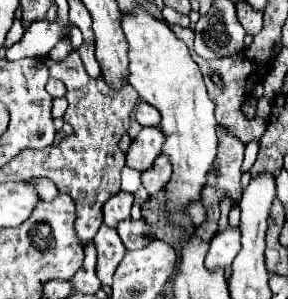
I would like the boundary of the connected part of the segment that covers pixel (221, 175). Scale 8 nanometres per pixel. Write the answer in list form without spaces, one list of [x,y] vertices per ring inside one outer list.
[[[219,130],[219,152],[217,152],[217,170],[209,172],[209,184],[207,190],[203,190],[203,206],[207,208],[207,220],[217,222],[219,220],[219,200],[223,194],[229,194],[233,202],[241,198],[241,162],[243,162],[243,142],[239,142],[235,136],[227,134],[225,130]]]

